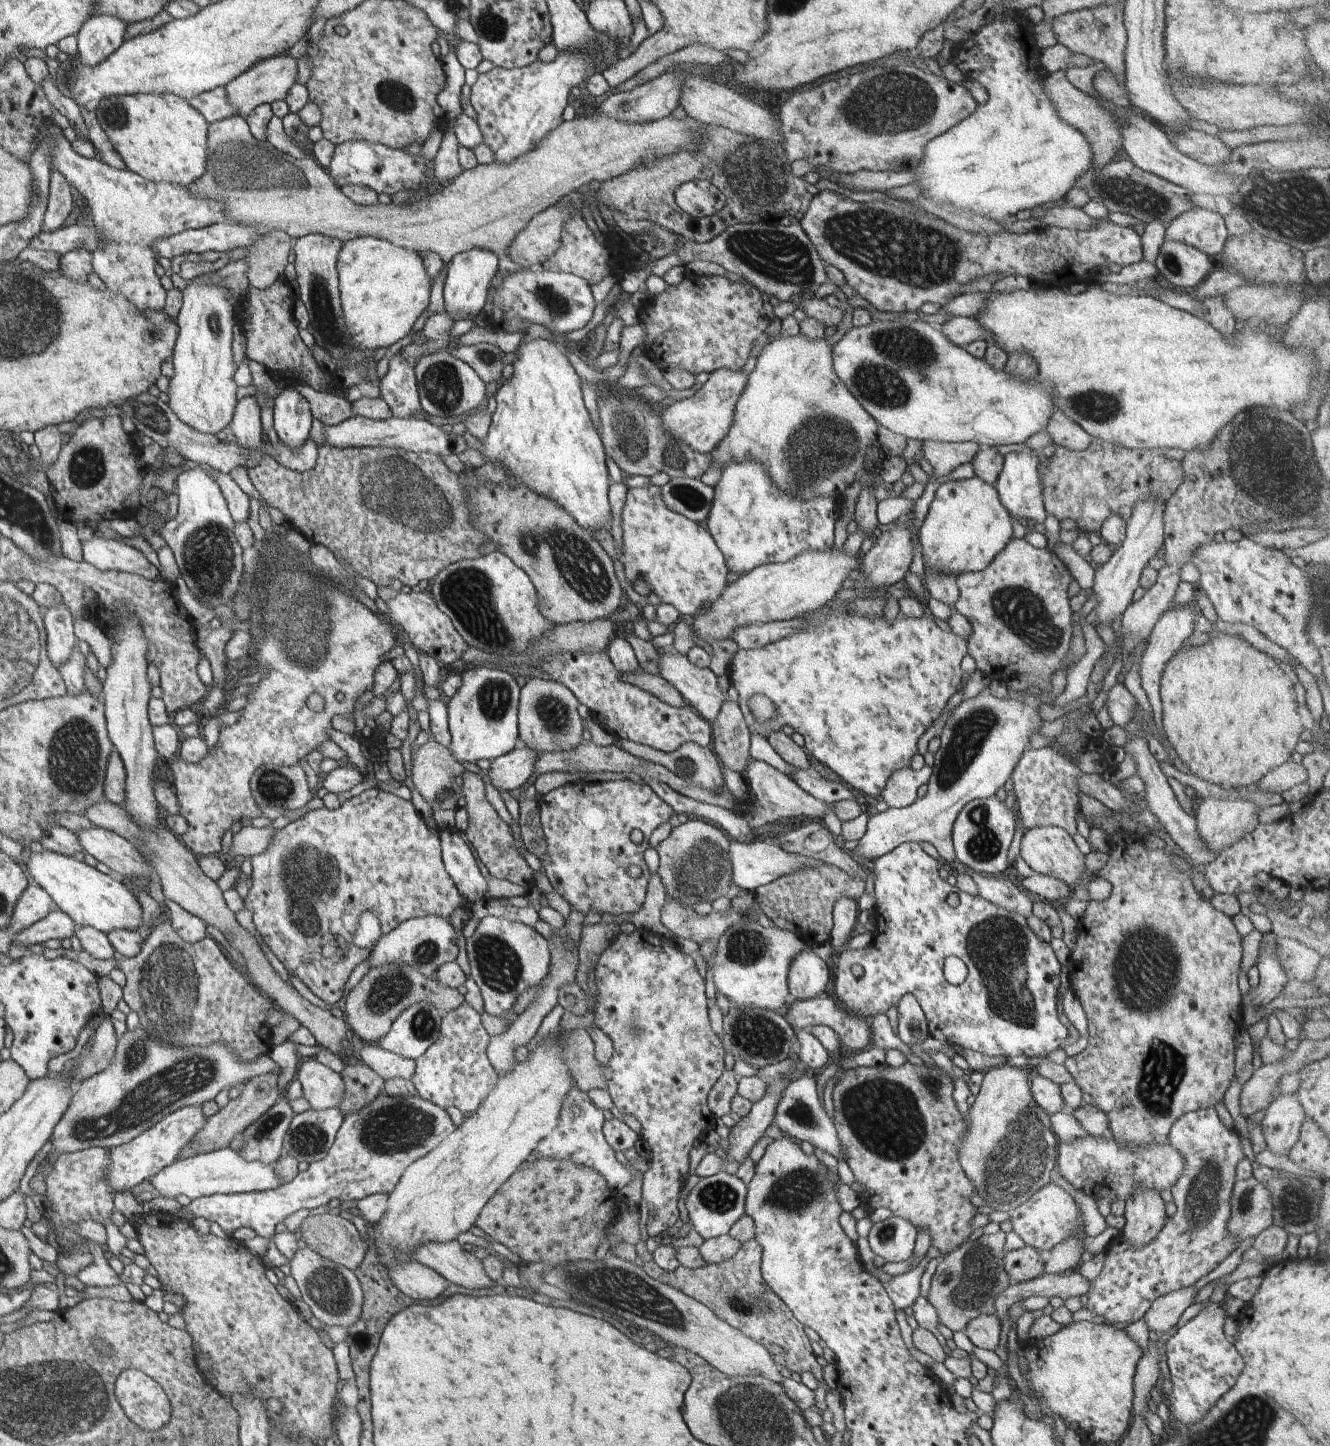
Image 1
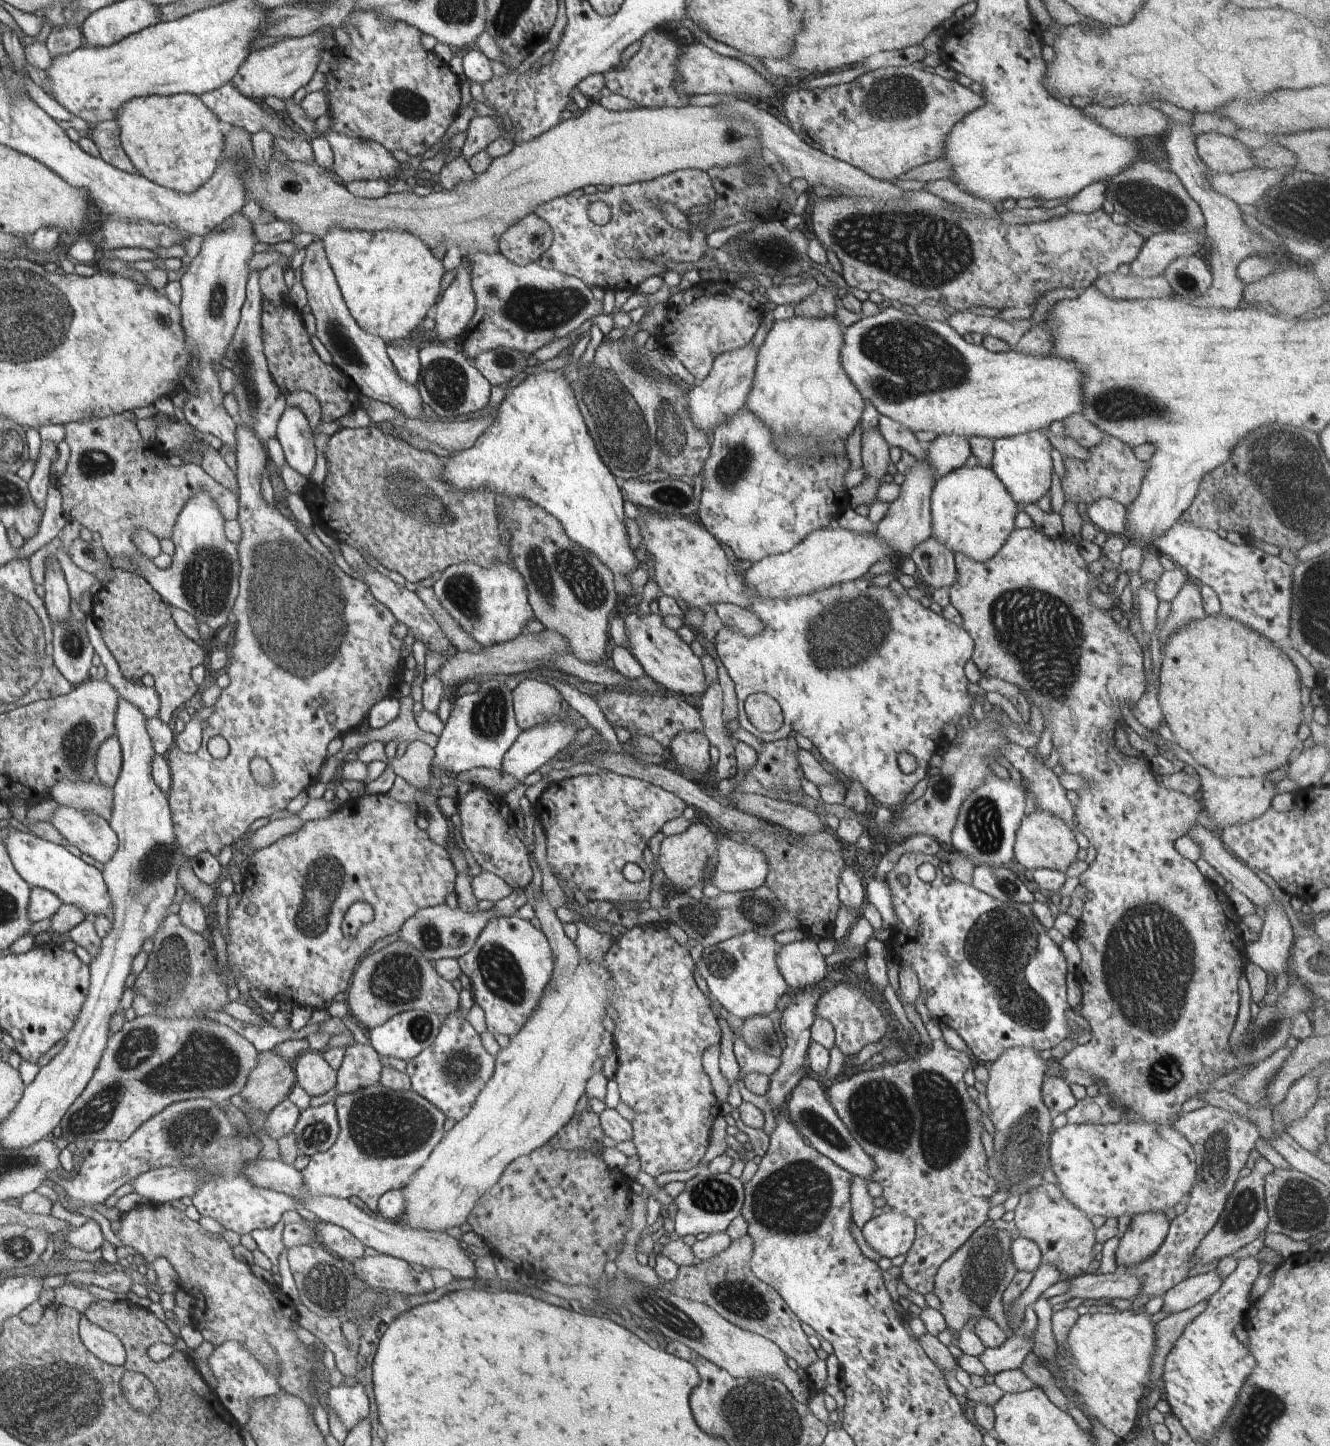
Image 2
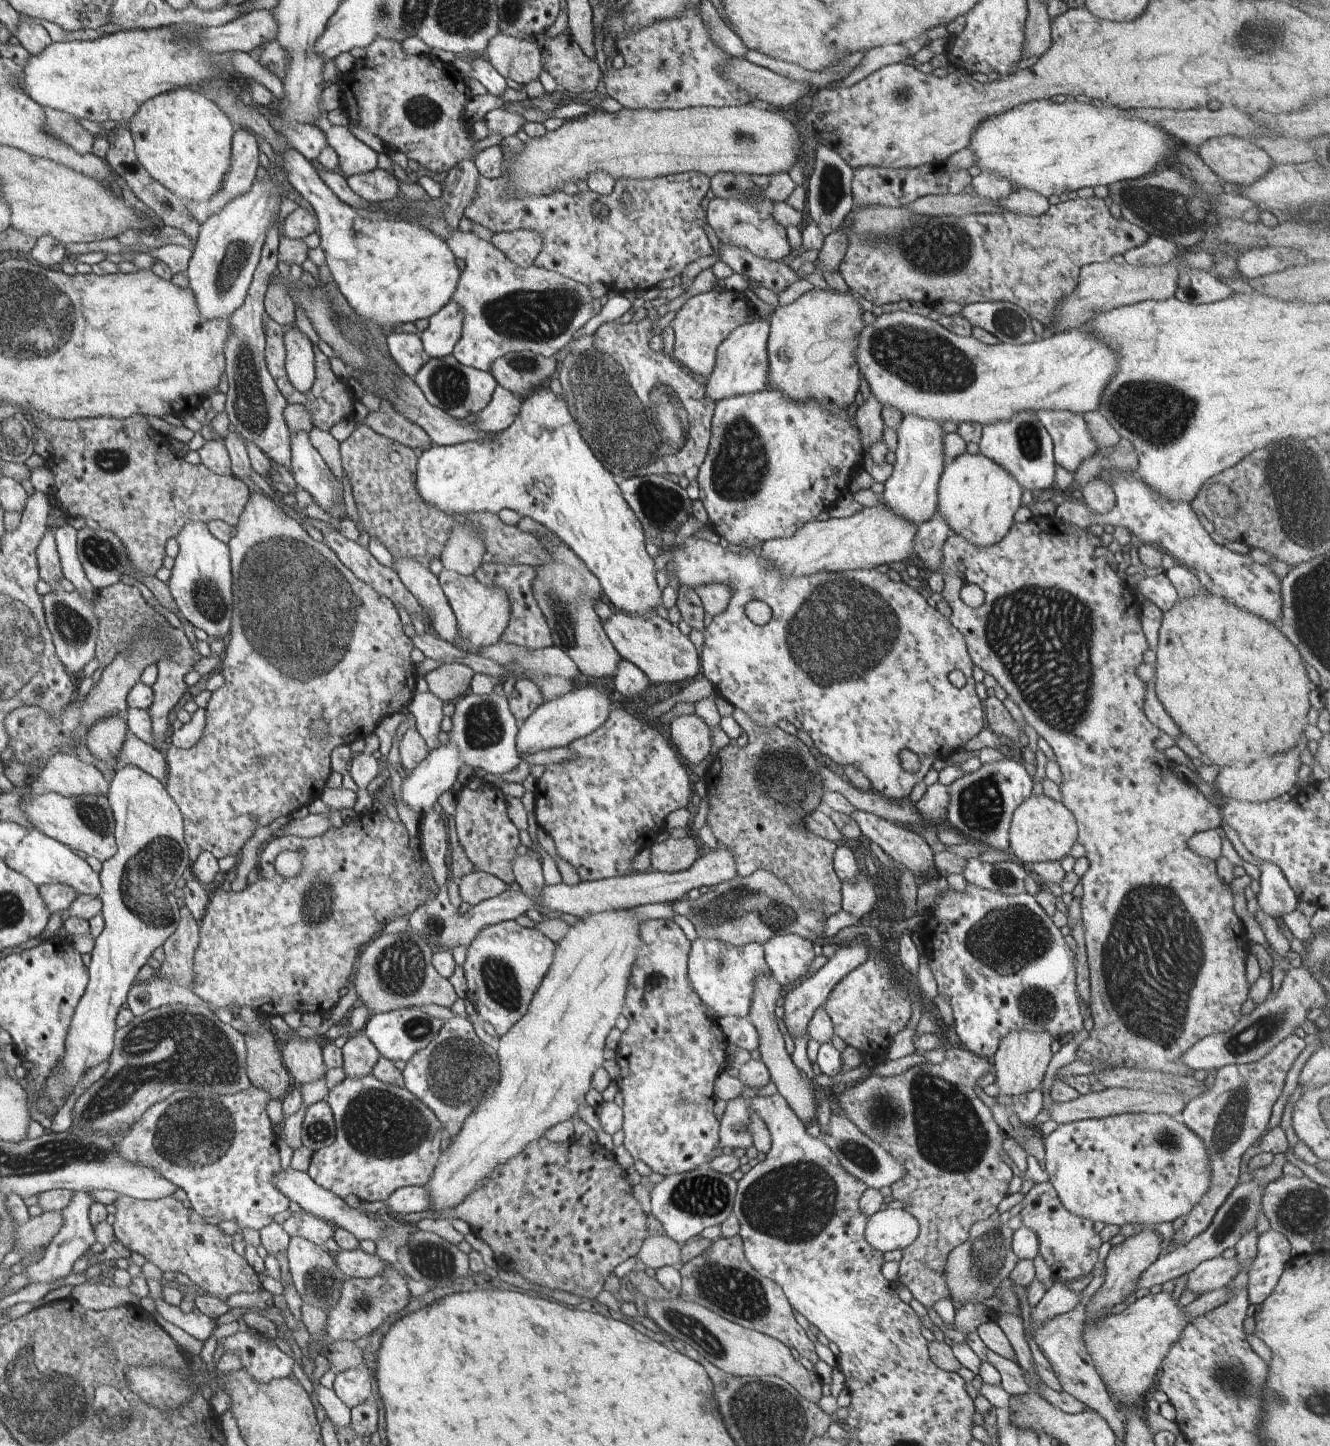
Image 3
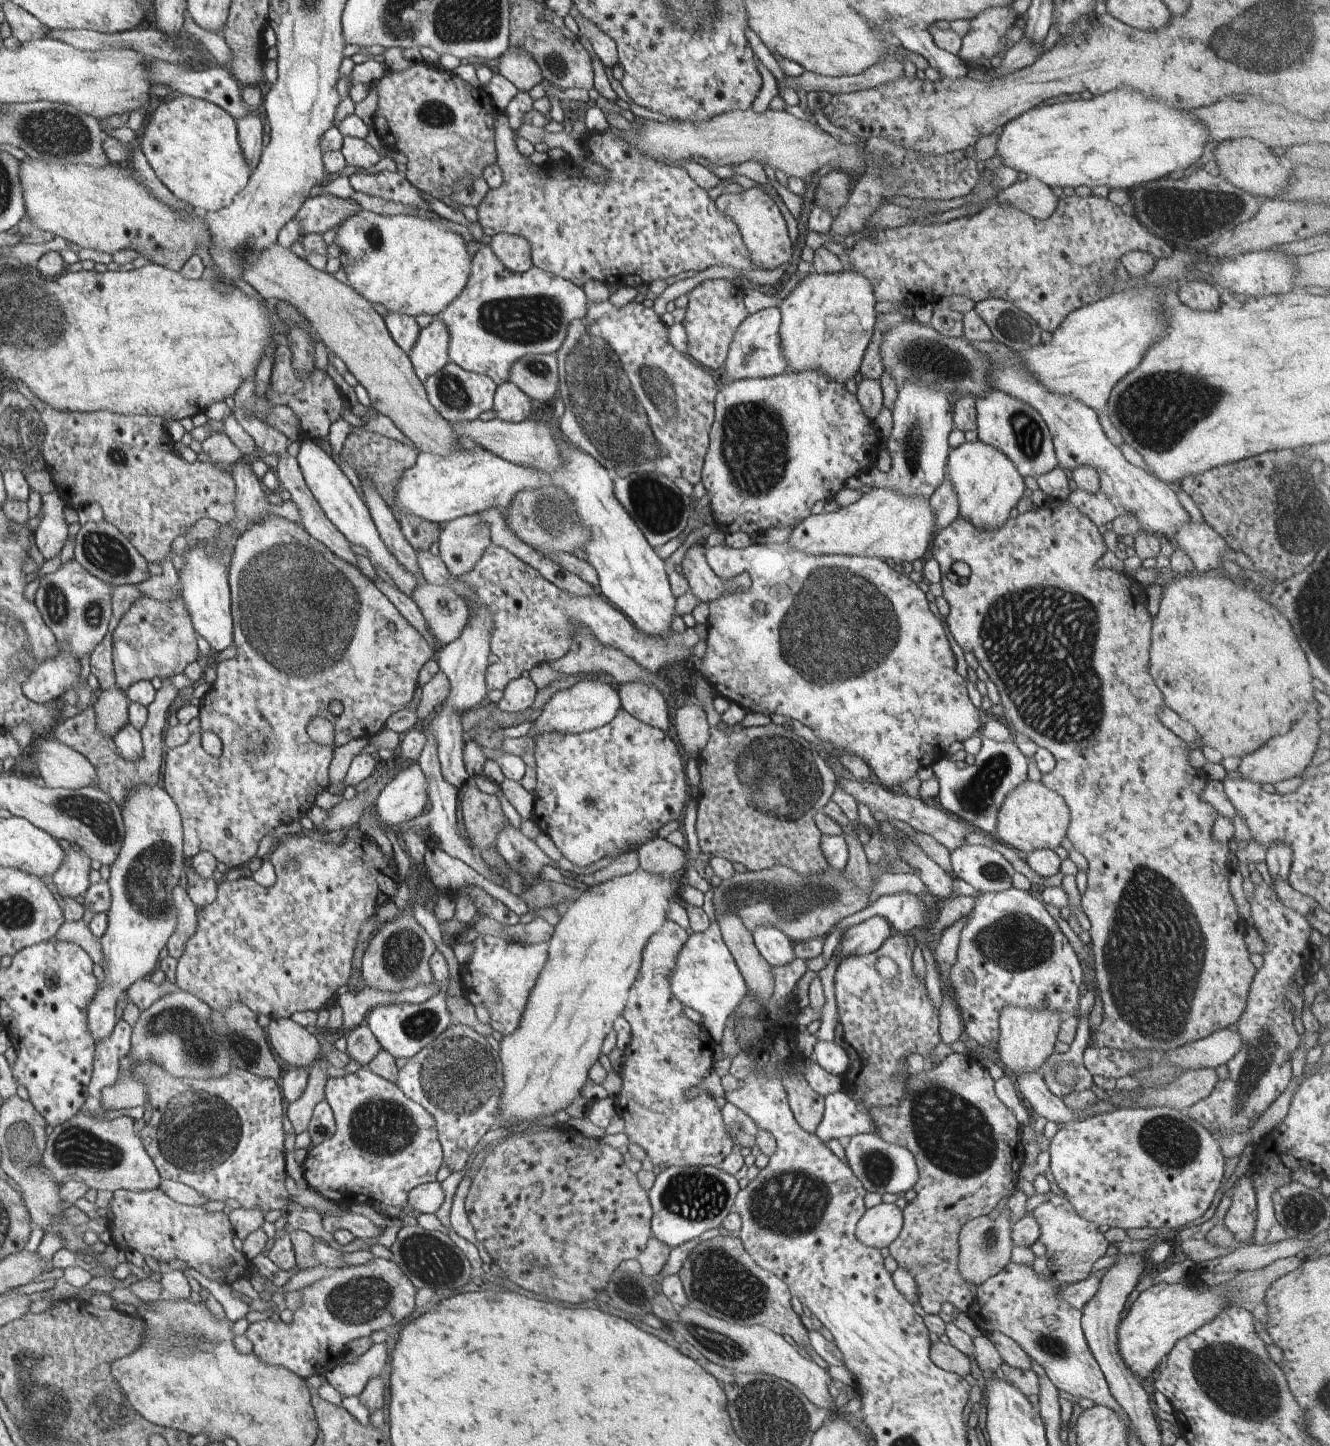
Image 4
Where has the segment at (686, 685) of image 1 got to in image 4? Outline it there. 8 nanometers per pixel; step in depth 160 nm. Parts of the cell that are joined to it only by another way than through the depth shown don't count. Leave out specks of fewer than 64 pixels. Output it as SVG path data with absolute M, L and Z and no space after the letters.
M491 544L484 551L482 558L476 563L476 566L468 574L458 578L462 579L481 598L481 601L490 609L490 612L492 612L492 636L490 636L490 650L498 657L498 662L486 668L486 688L484 690L488 690L488 693L493 690L504 691L511 682L513 682L516 678L521 677L522 672L529 672L532 668L534 668L534 666L538 666L540 664L550 664L554 660L563 658L572 648L572 636L574 636L574 632L578 632L578 628L586 628L586 630L590 632L590 636L594 636L596 643L600 643L602 646L606 646L606 648L616 648L617 650L624 652L624 654L626 654L629 658L636 660L636 664L638 664L638 666L642 666L644 670L656 673L658 673L658 670L664 669L665 666L676 664L676 662L685 663L687 660L691 660L690 655L692 654L692 648L694 648L694 646L696 646L696 644L700 641L700 636L696 634L696 630L694 628L687 628L682 632L672 631L668 634L668 636L666 636L666 638L646 636L644 632L640 632L638 628L634 627L634 624L632 624L632 622L620 611L620 609L615 606L611 606L608 602L604 602L604 600L602 600L602 595L598 594L597 596L592 595L589 597L583 597L572 595L569 591L561 591L555 584L546 580L546 578L544 578L537 570L534 570L534 568L532 568L529 564L522 562L522 560L520 560L517 556L514 556L514 553L511 553L509 549L505 549L494 544Z

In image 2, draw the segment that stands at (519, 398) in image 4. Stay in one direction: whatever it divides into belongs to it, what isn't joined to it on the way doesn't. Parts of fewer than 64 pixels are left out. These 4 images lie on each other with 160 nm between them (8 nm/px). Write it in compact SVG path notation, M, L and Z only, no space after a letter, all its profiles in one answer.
M497 410L491 415L468 421L451 419L445 421L425 421L424 419L401 418L395 421L382 421L374 426L386 435L404 439L407 435L426 443L439 444L449 451L461 451L474 446L478 437L493 423Z

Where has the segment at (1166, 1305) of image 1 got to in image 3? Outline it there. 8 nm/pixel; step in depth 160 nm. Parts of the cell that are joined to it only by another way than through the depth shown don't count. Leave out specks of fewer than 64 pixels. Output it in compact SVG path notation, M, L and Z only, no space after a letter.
M1214 1257L1199 1264L1194 1270L1187 1273L1185 1290L1194 1294L1211 1293L1226 1287L1234 1275L1242 1268L1237 1258L1226 1259Z

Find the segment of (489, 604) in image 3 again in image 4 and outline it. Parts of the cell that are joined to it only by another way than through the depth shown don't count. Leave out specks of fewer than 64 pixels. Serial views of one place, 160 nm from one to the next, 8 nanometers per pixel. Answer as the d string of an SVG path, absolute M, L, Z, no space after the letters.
M416 551L420 570L428 583L433 585L449 585L456 594L459 594L466 606L476 610L474 614L469 614L467 624L462 630L462 634L450 642L448 645L441 645L437 649L435 662L438 664L439 671L444 672L450 682L450 695L441 711L434 712L429 718L429 724L425 732L430 732L436 738L436 752L440 762L442 778L454 788L460 789L465 783L470 783L471 779L465 770L463 762L463 728L461 716L464 710L478 707L488 690L486 688L486 668L488 668L488 656L490 656L490 636L492 636L492 612L481 601L481 598L462 580L453 573L449 572L448 566L440 556L433 556L430 551Z

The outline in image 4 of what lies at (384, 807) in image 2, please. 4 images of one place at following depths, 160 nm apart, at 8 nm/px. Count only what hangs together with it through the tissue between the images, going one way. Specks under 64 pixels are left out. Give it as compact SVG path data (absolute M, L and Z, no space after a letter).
M321 831L323 842L310 839L304 835L288 836L284 842L278 844L278 848L267 856L268 860L276 869L278 882L266 888L260 886L258 882L250 877L240 877L237 880L229 881L223 878L222 883L217 884L217 897L208 906L202 908L202 912L198 914L198 930L190 936L189 942L186 944L185 952L179 960L179 966L176 969L175 984L186 992L193 993L200 1000L205 1001L213 1010L226 1010L232 1002L242 1002L249 1006L255 1013L259 1015L269 1016L270 1019L284 1018L288 1019L294 1012L304 1012L304 1010L324 1010L326 1006L334 1004L334 996L336 996L336 988L344 986L350 978L350 962L352 962L352 952L356 948L356 940L358 940L358 932L362 928L362 924L374 914L376 906L384 905L388 902L396 892L398 892L398 882L394 880L394 876L384 874L382 870L374 868L372 864L366 866L362 860L362 842L358 838L350 838L346 836L342 844L336 844L328 840L326 831Z

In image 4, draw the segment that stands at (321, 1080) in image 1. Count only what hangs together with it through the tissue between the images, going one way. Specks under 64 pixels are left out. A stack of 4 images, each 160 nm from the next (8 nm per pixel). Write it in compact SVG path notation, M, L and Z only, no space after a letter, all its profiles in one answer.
M291 1018L271 1019L268 1027L270 1032L270 1044L278 1053L280 1059L288 1065L288 1067L310 1067L310 1064L320 1056L320 1044L316 1034L310 1034L306 1027L292 1021Z

